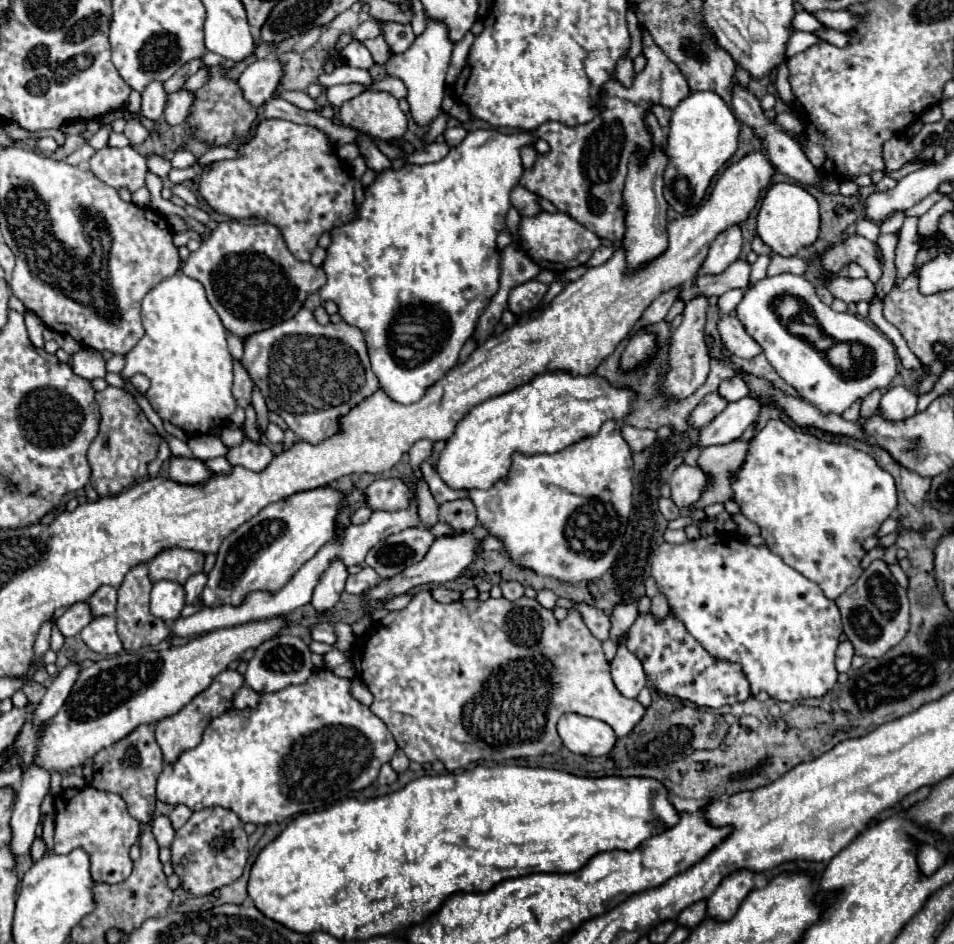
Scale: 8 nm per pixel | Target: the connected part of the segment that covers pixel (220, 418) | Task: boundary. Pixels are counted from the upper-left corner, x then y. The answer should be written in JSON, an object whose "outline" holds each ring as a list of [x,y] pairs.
{"outline":[[[184,272],[162,280],[152,288],[142,300],[142,324],[146,334],[142,340],[124,356],[124,368],[132,374],[144,374],[150,378],[152,386],[146,392],[148,402],[162,420],[172,422],[188,436],[200,436],[210,430],[220,430],[226,424],[226,418],[236,410],[236,400],[232,398],[232,356],[226,348],[226,328],[218,318],[216,310],[210,306],[204,286],[188,278]]]}

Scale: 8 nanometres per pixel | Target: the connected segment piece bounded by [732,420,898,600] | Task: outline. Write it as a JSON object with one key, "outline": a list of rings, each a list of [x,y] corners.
{"outline":[[[770,420],[752,440],[742,468],[734,476],[734,500],[740,504],[742,514],[756,522],[770,550],[786,564],[816,582],[824,594],[836,600],[860,574],[860,560],[864,556],[862,542],[876,534],[880,524],[896,508],[894,478],[884,472],[874,458],[848,444],[834,444],[818,440],[812,434],[796,432],[782,420]]]}

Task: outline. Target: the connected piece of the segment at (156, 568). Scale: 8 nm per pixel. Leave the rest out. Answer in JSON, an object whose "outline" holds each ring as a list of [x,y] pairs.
{"outline":[[[166,548],[150,560],[150,580],[174,580],[184,584],[190,576],[202,572],[204,554],[180,548]]]}

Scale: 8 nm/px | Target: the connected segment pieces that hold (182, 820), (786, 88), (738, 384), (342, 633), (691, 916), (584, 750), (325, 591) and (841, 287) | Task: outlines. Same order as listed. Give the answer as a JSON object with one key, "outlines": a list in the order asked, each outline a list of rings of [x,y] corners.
{"outlines":[[[[174,806],[174,810],[170,812],[170,822],[172,822],[172,826],[178,830],[178,828],[182,828],[182,824],[186,824],[186,820],[192,816],[192,810],[190,808],[186,808],[186,806]]],[[[782,62],[782,64],[778,66],[776,88],[778,88],[778,94],[780,94],[780,98],[782,98],[784,104],[794,104],[794,94],[792,94],[790,84],[788,84],[788,68],[786,68],[786,62]]],[[[740,378],[722,380],[722,384],[718,386],[718,394],[722,398],[726,398],[728,402],[736,402],[736,400],[740,400],[740,398],[744,398],[748,394],[748,386]]],[[[336,622],[334,628],[336,628],[336,642],[334,642],[334,648],[338,648],[338,650],[350,650],[352,644],[354,644],[352,628],[350,628],[346,622]]],[[[696,902],[692,906],[688,906],[686,910],[680,912],[680,916],[676,918],[676,924],[678,926],[684,926],[684,928],[696,928],[702,920],[706,918],[706,902]]],[[[564,714],[558,734],[570,752],[582,756],[604,756],[616,744],[616,734],[606,722],[580,714]]],[[[334,558],[326,572],[322,572],[316,588],[314,588],[314,596],[312,596],[312,606],[318,612],[326,612],[332,606],[336,606],[336,602],[340,600],[340,594],[344,592],[344,582],[346,582],[346,566]]],[[[824,276],[828,280],[828,290],[832,296],[842,298],[844,302],[872,302],[876,298],[876,288],[874,282],[870,282],[866,276],[852,280],[852,278],[842,278],[842,276]]]]}

